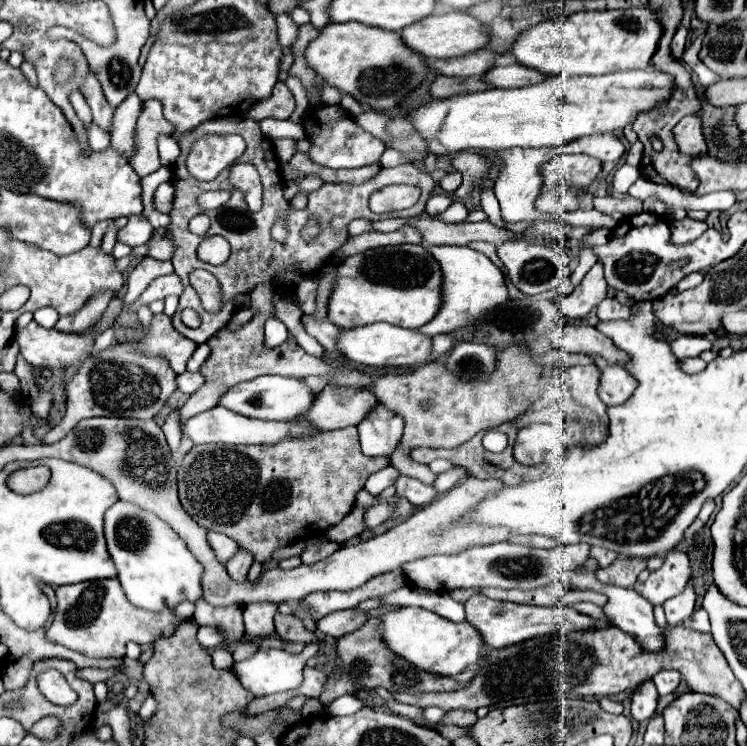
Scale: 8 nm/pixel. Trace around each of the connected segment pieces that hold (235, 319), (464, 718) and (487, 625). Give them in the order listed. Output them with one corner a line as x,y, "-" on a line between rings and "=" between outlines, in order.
250,307
237,310
229,322
230,329
236,331
236,329
239,329
244,323
250,321
253,316
254,311
=
448,711
442,719
444,725
456,725
456,727
464,727
470,729
476,723
476,713
474,711
=
472,595
466,601
466,621
482,635
482,641
488,649
500,649
508,647
532,637
548,635
548,633
570,633
578,631
578,625
584,629
592,629
600,625
598,621
580,615
572,607
532,607
532,605
520,605
520,603
508,603
508,601
494,601
486,595

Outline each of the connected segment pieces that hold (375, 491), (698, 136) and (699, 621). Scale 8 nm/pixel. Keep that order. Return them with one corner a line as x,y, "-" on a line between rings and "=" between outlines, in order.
388,465
388,467
384,467
382,471
374,473
374,475
366,481
364,489
366,489
368,493
372,493
372,495
380,495
386,487
394,485
398,477
400,477
400,471
396,471
392,465
=
688,115
674,127
674,137
678,141
680,151
696,155
706,151
704,135
702,135
702,121
700,115
=
698,611
694,613
690,619
686,619
682,623
684,627
690,627
690,629
696,629
696,631
702,631
702,633
708,633
710,631
710,619
708,619
708,613
706,611

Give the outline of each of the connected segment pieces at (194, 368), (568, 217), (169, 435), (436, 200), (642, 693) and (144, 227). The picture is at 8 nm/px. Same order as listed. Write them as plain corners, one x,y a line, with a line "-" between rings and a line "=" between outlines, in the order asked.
206,343
198,345
197,349
189,359
187,363
187,370
190,372
197,372
200,370
200,367
204,364
206,359
210,355
210,348
=
588,209
588,211
576,211
576,213
566,213
562,215
562,221
572,223
572,225
596,225
596,227
616,227
622,221
620,213
614,215
604,215
598,209
=
172,411
168,415
168,419
162,425
162,431
166,435
166,441
168,441
170,449
172,449
172,453
176,453
176,449
180,445
180,437
182,437
182,433
180,433
180,421
178,421
178,411
=
432,195
426,205
426,211
428,211
428,215
436,217
436,215
444,213
450,205
452,205
452,199
448,195
=
652,679
638,685
632,695
632,717
636,721
644,721
652,717
656,711
656,701
658,701
658,693
654,689
=
132,215
128,225
118,231
118,241
126,243
128,247
138,247
138,245
144,245
152,237
152,231
154,227
146,219

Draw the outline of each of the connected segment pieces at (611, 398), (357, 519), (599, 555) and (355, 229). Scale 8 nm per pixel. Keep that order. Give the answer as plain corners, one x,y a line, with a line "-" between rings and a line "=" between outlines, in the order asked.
620,365
600,367
598,395
606,405
620,405
632,395
632,389
636,389
636,381
=
356,505
356,507
348,513
348,517
344,517
338,525
328,527
328,529
324,531
324,535
326,535
330,541
336,541
336,543
344,543
344,541
348,541
348,539
352,539
352,537
362,535
362,533
366,531
364,513
366,513
366,509
362,509
362,507
=
592,547
590,555
598,559
600,567
606,567
606,565
612,565
612,563
614,563
614,561
616,561
616,559
620,557
620,555
616,553
616,551
610,551
610,549
604,549
604,547
=
356,219
348,225
348,233
350,235
360,235
360,233
366,233
372,231
372,222
364,221
364,219

